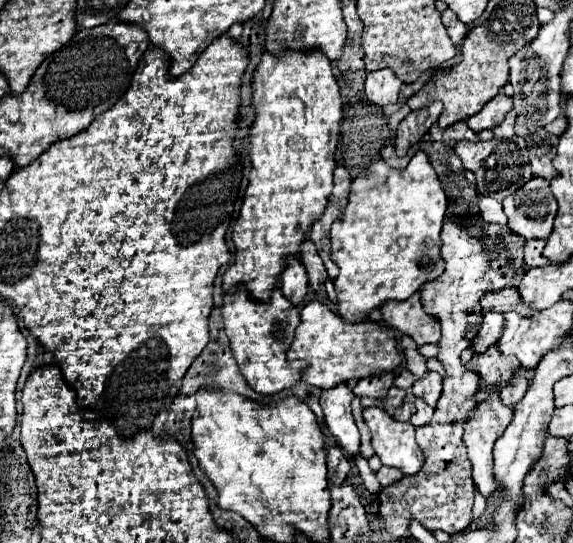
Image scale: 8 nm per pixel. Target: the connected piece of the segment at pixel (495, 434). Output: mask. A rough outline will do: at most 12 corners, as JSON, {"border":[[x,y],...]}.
{"border":[[498,387],[478,401],[464,423],[472,479],[484,497],[498,489],[492,445],[512,409]]}

